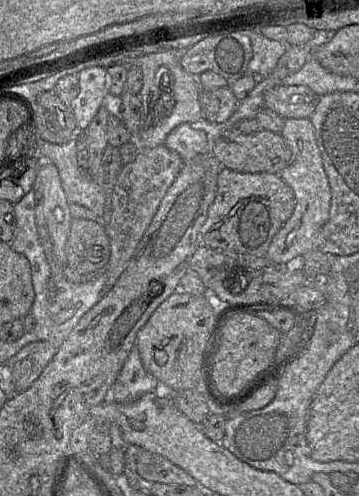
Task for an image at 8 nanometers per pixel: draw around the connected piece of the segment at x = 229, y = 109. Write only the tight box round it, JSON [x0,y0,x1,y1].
[200,87,238,123]

